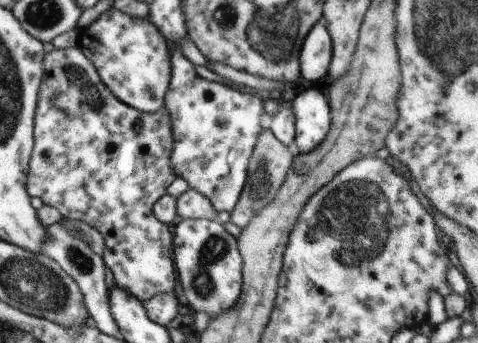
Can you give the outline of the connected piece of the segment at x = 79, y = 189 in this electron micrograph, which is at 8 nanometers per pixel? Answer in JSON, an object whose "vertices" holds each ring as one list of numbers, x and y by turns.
{"vertices":[[77,47,65,49,53,49,44,58,44,76,39,86,37,107,34,119,34,148,29,160,28,180,26,188,31,196,38,196,44,205,56,208,64,219,82,220,96,228,105,240,103,259,105,266,112,271,115,286,130,292,132,296,138,298,140,302,146,302,156,294,170,294,176,288,176,274,174,274,173,261,173,226,160,222,153,211,155,202,167,194,167,188,178,178,170,164,170,154,174,148,174,136,172,136,172,122,170,112,162,107,158,112,145,113,122,104,109,88,104,86,102,80,96,72,94,65,86,58,85,54]]}

